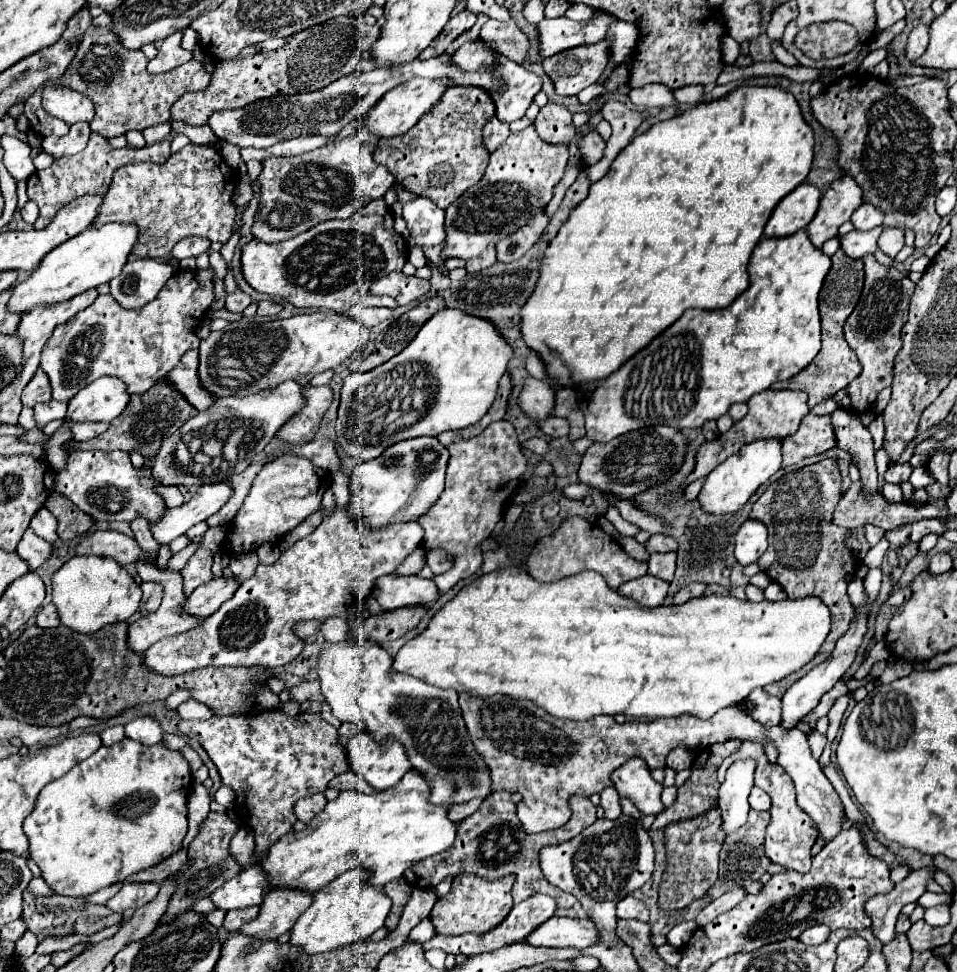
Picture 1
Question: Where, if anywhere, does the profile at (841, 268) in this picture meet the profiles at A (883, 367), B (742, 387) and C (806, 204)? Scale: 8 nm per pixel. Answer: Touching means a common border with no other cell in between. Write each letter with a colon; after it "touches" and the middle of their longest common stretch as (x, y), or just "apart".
A: touches (844, 335)
B: touches (821, 330)
C: apart

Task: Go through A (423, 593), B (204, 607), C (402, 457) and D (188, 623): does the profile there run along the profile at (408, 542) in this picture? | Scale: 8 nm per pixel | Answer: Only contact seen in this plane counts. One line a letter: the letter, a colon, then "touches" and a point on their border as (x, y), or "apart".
A: touches (378, 577)
B: touches (224, 601)
C: touches (379, 526)
D: touches (174, 634)

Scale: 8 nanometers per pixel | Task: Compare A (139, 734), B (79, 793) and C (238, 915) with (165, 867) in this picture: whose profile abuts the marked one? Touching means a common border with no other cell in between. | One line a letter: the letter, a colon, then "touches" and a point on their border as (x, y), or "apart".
A: apart
B: touches (154, 865)
C: apart

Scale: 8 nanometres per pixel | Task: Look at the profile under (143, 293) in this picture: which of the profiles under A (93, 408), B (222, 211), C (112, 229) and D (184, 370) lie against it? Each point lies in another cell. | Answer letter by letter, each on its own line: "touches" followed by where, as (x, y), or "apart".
A: apart
B: touches (150, 258)
C: touches (118, 274)
D: apart

